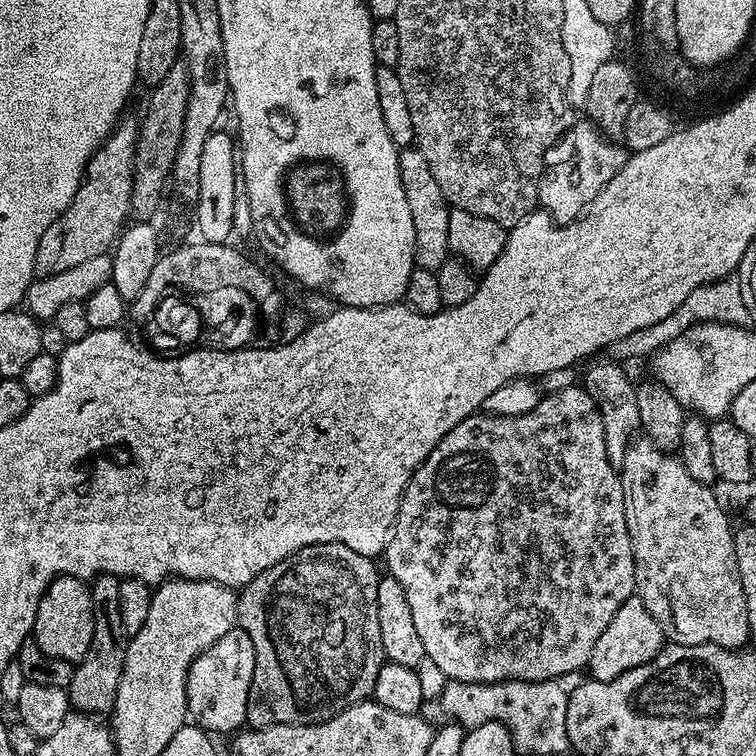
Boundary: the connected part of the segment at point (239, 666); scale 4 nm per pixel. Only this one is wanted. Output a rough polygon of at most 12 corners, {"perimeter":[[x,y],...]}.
{"perimeter":[[239,626],[188,667],[191,719],[243,729],[254,642]]}

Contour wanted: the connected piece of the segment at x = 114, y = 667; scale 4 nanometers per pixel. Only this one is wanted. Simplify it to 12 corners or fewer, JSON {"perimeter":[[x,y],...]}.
{"perimeter":[[118,576],[90,584],[94,638],[67,688],[77,712],[116,704],[126,658]]}

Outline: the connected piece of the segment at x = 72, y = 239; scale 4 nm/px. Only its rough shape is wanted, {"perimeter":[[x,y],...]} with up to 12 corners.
{"perimeter":[[137,121],[88,160],[42,234],[41,277],[107,253],[132,211]]}

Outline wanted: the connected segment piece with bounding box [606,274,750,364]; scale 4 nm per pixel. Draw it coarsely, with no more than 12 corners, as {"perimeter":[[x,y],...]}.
{"perimeter":[[737,275],[704,284],[679,309],[612,342],[616,363],[645,358],[702,323],[745,327]]}

